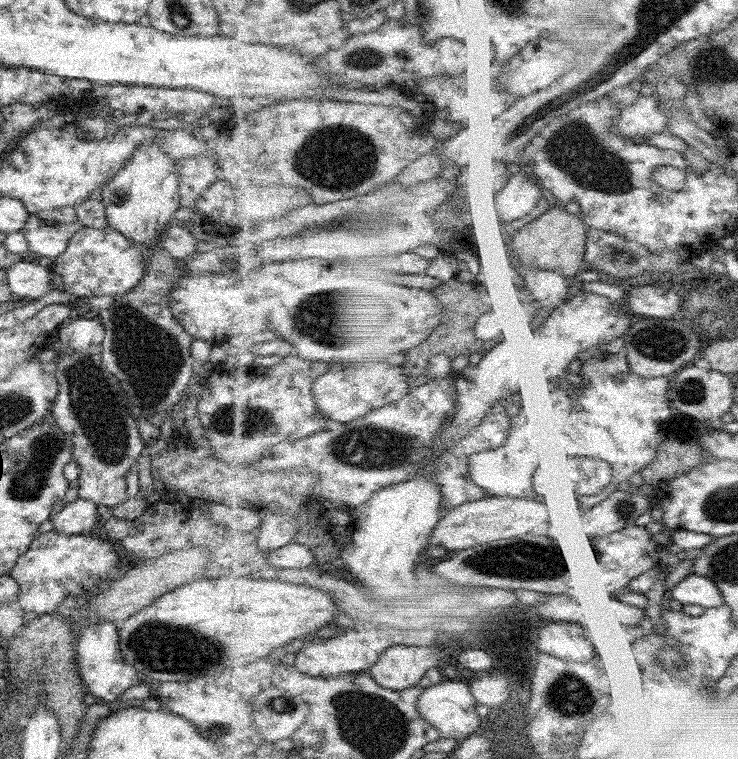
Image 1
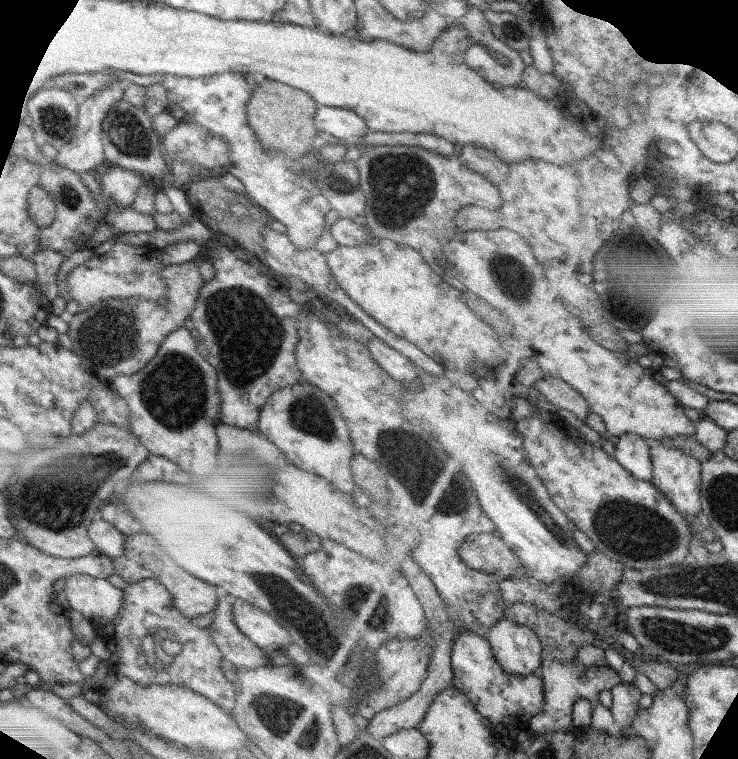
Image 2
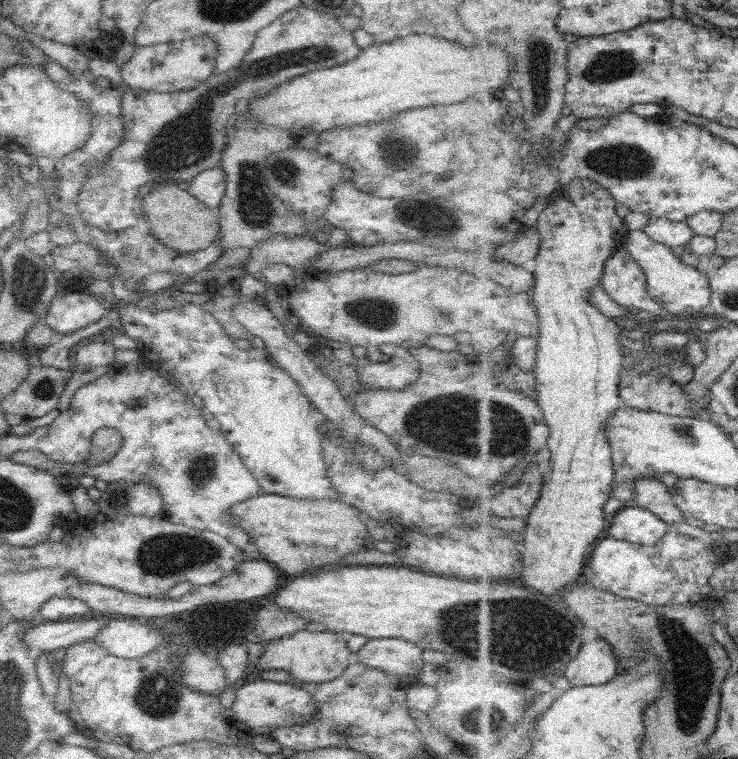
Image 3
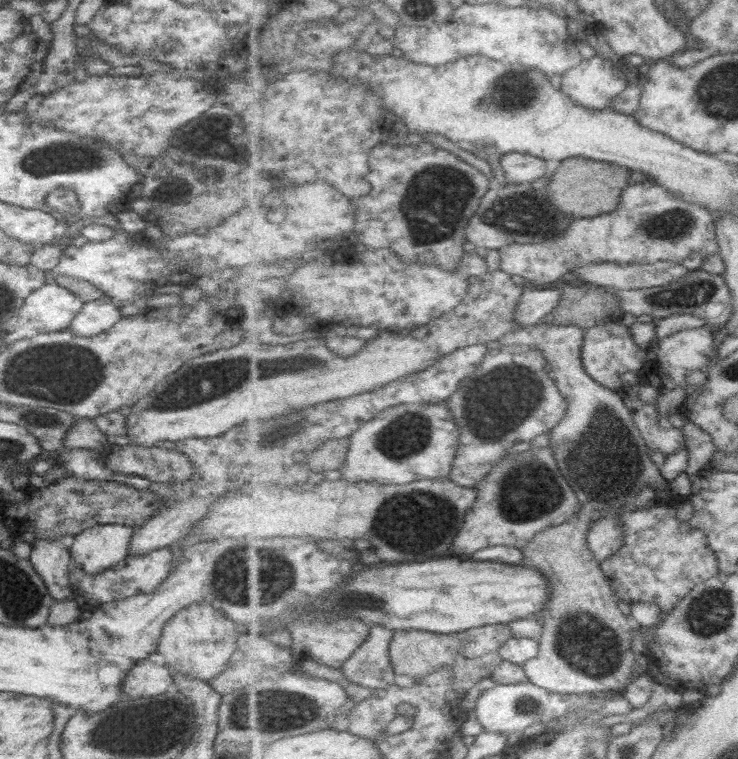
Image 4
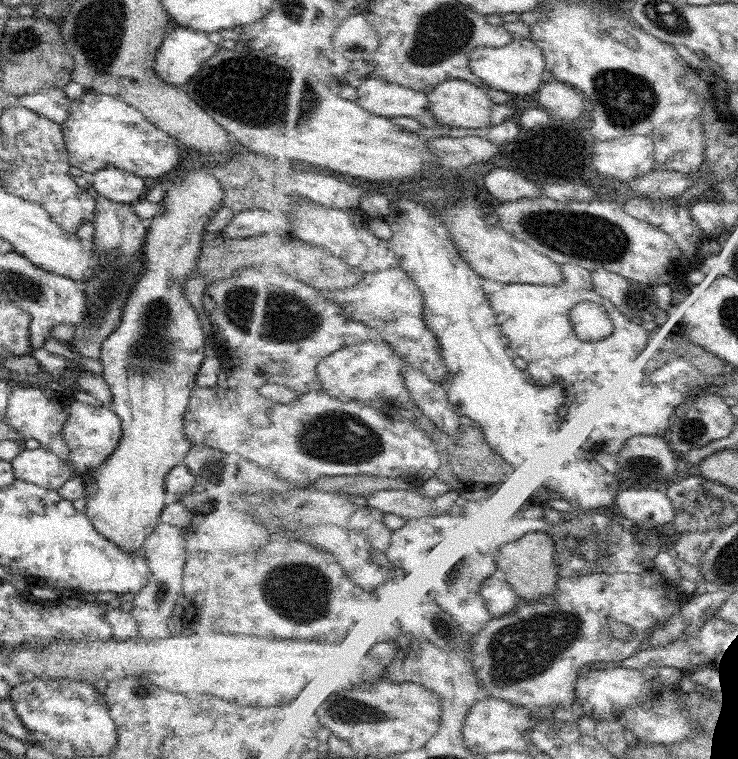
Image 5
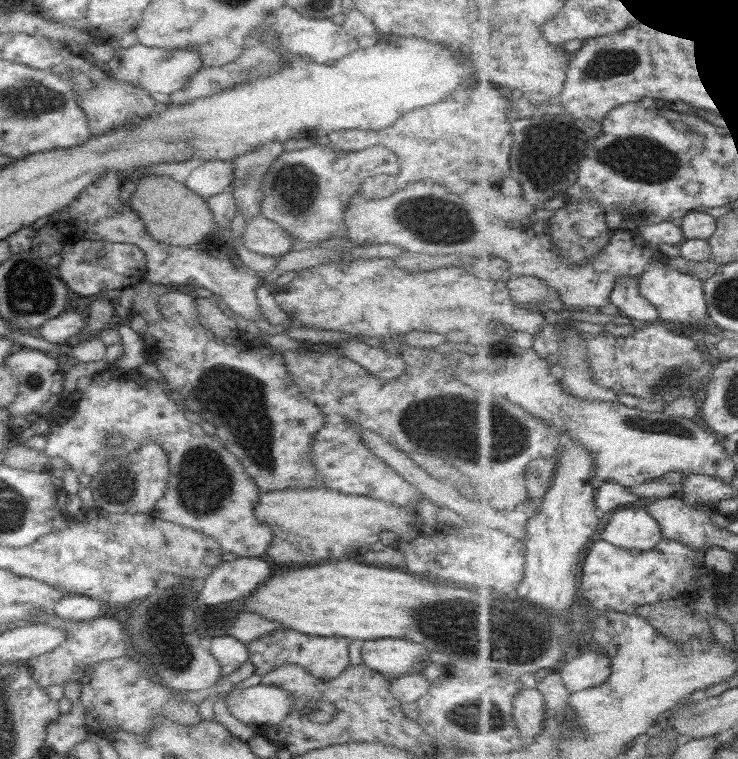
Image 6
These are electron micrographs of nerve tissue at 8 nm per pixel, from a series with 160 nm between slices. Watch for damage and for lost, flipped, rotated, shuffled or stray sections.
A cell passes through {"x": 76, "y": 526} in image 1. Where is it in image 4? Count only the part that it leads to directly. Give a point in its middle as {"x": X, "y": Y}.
{"x": 100, "y": 547}

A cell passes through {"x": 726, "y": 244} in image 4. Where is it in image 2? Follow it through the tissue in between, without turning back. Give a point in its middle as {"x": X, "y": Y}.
{"x": 83, "y": 152}

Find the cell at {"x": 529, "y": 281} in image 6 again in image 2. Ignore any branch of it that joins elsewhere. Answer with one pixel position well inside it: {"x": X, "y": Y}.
{"x": 557, "y": 392}

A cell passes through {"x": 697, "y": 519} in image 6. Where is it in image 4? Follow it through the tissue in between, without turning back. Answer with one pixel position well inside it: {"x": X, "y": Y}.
{"x": 49, "y": 559}

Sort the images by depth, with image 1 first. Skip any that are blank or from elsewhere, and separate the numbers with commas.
1, 5, 3, 6, 2, 4

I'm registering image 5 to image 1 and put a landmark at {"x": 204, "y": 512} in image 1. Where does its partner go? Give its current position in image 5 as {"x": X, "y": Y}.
{"x": 243, "y": 222}

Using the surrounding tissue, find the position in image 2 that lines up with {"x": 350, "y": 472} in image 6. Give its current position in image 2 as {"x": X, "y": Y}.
{"x": 306, "y": 450}

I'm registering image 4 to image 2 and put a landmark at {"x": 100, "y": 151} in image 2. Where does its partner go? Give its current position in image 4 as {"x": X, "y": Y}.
{"x": 716, "y": 319}

